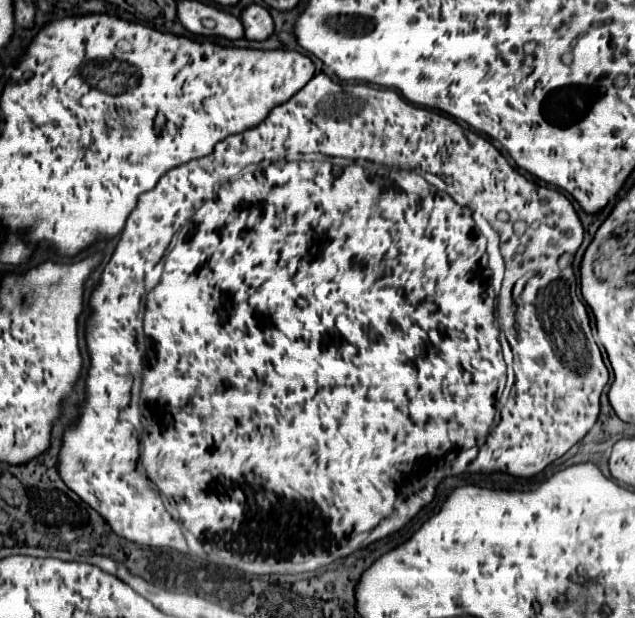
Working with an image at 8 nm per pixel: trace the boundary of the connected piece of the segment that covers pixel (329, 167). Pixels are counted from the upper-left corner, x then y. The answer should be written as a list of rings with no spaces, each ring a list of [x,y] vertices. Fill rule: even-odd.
[[[317,73],[317,75],[315,75],[315,77],[313,77],[313,79],[311,79],[311,81],[309,81],[309,83],[307,83],[307,85],[305,85],[305,87],[303,87],[303,89],[301,89],[301,91],[297,91],[297,93],[295,93],[295,95],[293,95],[293,97],[291,97],[291,99],[289,99],[289,101],[285,101],[285,103],[281,103],[281,105],[277,105],[277,107],[275,107],[275,109],[273,109],[273,111],[271,111],[271,113],[269,113],[269,117],[267,117],[267,119],[265,119],[265,121],[263,121],[263,123],[261,123],[261,125],[257,125],[257,127],[253,127],[253,129],[247,129],[247,131],[241,131],[241,133],[237,133],[237,135],[229,135],[229,137],[227,137],[227,139],[223,139],[223,141],[219,141],[219,143],[217,143],[217,145],[215,145],[215,151],[213,151],[213,153],[211,153],[211,155],[207,155],[207,157],[203,157],[203,159],[193,159],[193,161],[189,161],[189,163],[185,163],[185,165],[179,165],[179,167],[175,167],[175,169],[171,169],[171,171],[169,171],[169,173],[165,173],[165,175],[163,175],[163,177],[161,177],[161,181],[159,181],[159,183],[157,183],[157,187],[155,187],[155,189],[151,189],[151,191],[147,191],[147,193],[143,193],[143,195],[141,195],[141,197],[139,197],[139,203],[137,203],[137,207],[135,207],[135,211],[133,211],[133,213],[131,213],[131,217],[129,217],[129,219],[127,219],[127,225],[125,225],[125,229],[123,229],[123,235],[121,235],[121,239],[119,239],[119,243],[117,243],[117,247],[115,247],[115,251],[113,251],[113,255],[111,255],[111,257],[109,257],[109,261],[107,261],[107,263],[105,263],[105,267],[103,267],[103,271],[101,271],[101,277],[99,277],[99,283],[97,283],[97,287],[95,287],[95,289],[93,289],[93,291],[91,291],[91,297],[89,297],[89,307],[91,307],[91,315],[89,315],[89,317],[87,317],[87,329],[85,329],[85,339],[87,339],[87,351],[89,351],[89,357],[91,357],[91,367],[89,367],[89,375],[87,375],[87,377],[85,377],[85,401],[83,401],[83,403],[81,403],[81,405],[79,405],[79,415],[77,415],[77,417],[75,417],[75,419],[73,419],[73,421],[71,421],[71,423],[69,423],[69,425],[67,425],[67,427],[65,427],[65,431],[63,431],[63,437],[61,437],[61,447],[59,447],[59,455],[57,455],[57,471],[59,471],[59,473],[61,473],[61,481],[63,481],[63,483],[65,483],[65,485],[67,485],[67,487],[69,487],[69,489],[71,489],[71,491],[73,491],[73,493],[77,493],[77,495],[79,495],[79,497],[81,497],[81,501],[85,501],[85,505],[89,505],[89,507],[91,507],[91,509],[93,509],[93,511],[97,511],[97,513],[101,513],[101,517],[105,517],[105,521],[107,521],[107,525],[109,525],[109,527],[111,527],[111,529],[113,529],[113,533],[115,533],[115,535],[119,535],[119,537],[123,537],[123,539],[127,539],[127,541],[133,541],[133,543],[139,543],[139,545],[147,545],[147,547],[169,547],[169,549],[175,549],[175,551],[178,551],[178,541],[181,541],[181,545],[187,545],[187,543],[185,543],[185,537],[181,537],[181,525],[183,525],[183,527],[185,527],[185,529],[187,529],[187,531],[189,531],[189,533],[191,533],[191,535],[195,535],[195,537],[197,537],[197,539],[199,539],[199,543],[201,543],[201,545],[203,545],[203,549],[205,549],[205,553],[207,553],[207,557],[209,557],[209,561],[211,561],[211,563],[217,563],[217,565],[225,565],[225,567],[231,567],[231,569],[239,569],[239,571],[245,571],[245,573],[253,573],[253,575],[271,575],[271,573],[305,573],[305,571],[315,571],[315,569],[319,569],[319,567],[325,567],[325,565],[329,565],[329,563],[333,563],[333,561],[335,561],[335,559],[341,559],[341,557],[347,557],[347,555],[351,555],[351,553],[355,553],[355,551],[357,551],[357,549],[355,549],[355,537],[357,537],[357,535],[361,535],[361,533],[365,533],[365,547],[367,547],[367,545],[369,545],[369,543],[373,543],[373,541],[379,541],[379,539],[383,539],[383,537],[389,537],[389,535],[391,535],[391,533],[397,533],[397,531],[399,531],[399,529],[403,529],[403,527],[405,527],[405,525],[407,525],[407,523],[409,523],[409,521],[411,521],[411,519],[413,519],[413,517],[415,517],[415,515],[417,515],[417,513],[419,513],[419,511],[421,511],[421,509],[423,509],[423,507],[425,507],[425,505],[429,505],[429,503],[431,503],[431,499],[433,499],[433,495],[435,495],[435,492],[436,492],[436,487],[437,487],[437,485],[439,485],[439,481],[441,481],[441,479],[443,479],[443,477],[447,477],[447,475],[459,475],[459,473],[461,473],[461,471],[465,471],[465,467],[459,467],[459,465],[461,465],[461,461],[459,461],[459,459],[453,459],[453,465],[451,465],[451,467],[449,467],[449,465],[447,465],[447,467],[445,467],[445,461],[447,461],[447,459],[449,459],[449,455],[457,455],[457,453],[461,453],[461,451],[463,451],[463,449],[469,449],[469,447],[475,447],[475,441],[477,441],[477,439],[479,439],[479,437],[487,437],[487,431],[489,431],[489,427],[491,427],[491,423],[493,423],[493,417],[495,417],[495,405],[497,405],[497,401],[499,401],[499,393],[501,393],[501,391],[503,391],[503,383],[505,383],[505,361],[503,361],[503,351],[501,351],[501,341],[499,341],[499,335],[501,335],[501,331],[503,331],[503,333],[505,333],[505,335],[507,335],[507,341],[509,341],[509,345],[510,345],[510,346],[511,346],[511,349],[512,349],[512,351],[513,351],[513,354],[514,354],[514,356],[515,356],[515,364],[513,364],[513,368],[514,368],[514,372],[515,372],[515,385],[513,385],[513,389],[511,389],[511,393],[509,393],[509,401],[507,401],[507,403],[505,403],[505,405],[503,405],[503,407],[501,407],[501,409],[503,409],[503,411],[501,411],[501,417],[499,417],[499,423],[497,423],[497,425],[495,425],[495,429],[493,429],[493,431],[491,431],[491,433],[489,433],[489,437],[487,437],[487,441],[483,441],[483,443],[481,443],[481,447],[479,447],[479,449],[477,449],[477,455],[475,455],[475,470],[474,470],[474,469],[473,469],[473,468],[472,468],[472,467],[470,467],[470,469],[471,469],[471,470],[472,470],[472,473],[474,473],[474,472],[475,472],[475,473],[477,473],[477,471],[481,471],[481,473],[495,473],[495,471],[501,471],[501,473],[507,473],[507,475],[513,475],[513,477],[533,477],[533,475],[537,475],[537,473],[539,473],[539,471],[543,471],[543,469],[545,469],[545,467],[547,467],[547,465],[549,465],[549,463],[553,463],[553,461],[555,461],[555,459],[559,459],[559,457],[561,457],[561,455],[565,455],[565,453],[567,453],[567,451],[569,451],[569,449],[571,449],[571,447],[573,447],[573,445],[575,445],[575,443],[579,443],[579,441],[581,441],[581,439],[583,439],[583,437],[585,437],[585,435],[587,435],[587,433],[589,433],[589,429],[591,429],[591,427],[593,427],[593,425],[595,425],[595,421],[597,421],[597,415],[599,415],[599,395],[601,395],[601,391],[603,391],[603,385],[605,385],[605,383],[607,383],[607,381],[609,381],[609,373],[607,373],[607,367],[605,367],[605,365],[603,365],[603,359],[601,359],[601,351],[599,351],[599,347],[597,347],[597,343],[595,343],[595,339],[593,339],[593,335],[591,335],[591,327],[589,327],[589,317],[587,317],[587,309],[585,309],[585,305],[583,305],[583,301],[579,301],[579,285],[577,285],[577,279],[575,279],[575,269],[561,269],[561,267],[559,267],[559,263],[557,263],[557,261],[559,261],[559,257],[561,257],[561,255],[563,255],[563,253],[569,253],[569,255],[573,255],[573,253],[575,253],[575,251],[577,251],[577,249],[579,249],[579,245],[581,245],[581,241],[583,241],[583,227],[581,227],[581,221],[579,221],[579,217],[577,217],[577,213],[575,213],[575,209],[573,209],[573,205],[571,205],[571,203],[569,203],[569,199],[567,199],[567,197],[565,197],[565,195],[563,195],[563,193],[561,193],[561,191],[557,191],[557,189],[551,189],[551,187],[541,187],[541,185],[537,185],[537,183],[531,183],[531,181],[529,181],[529,179],[525,179],[525,177],[523,177],[523,175],[521,175],[521,173],[517,173],[517,171],[515,171],[515,169],[513,169],[513,167],[511,167],[511,165],[509,165],[509,163],[507,163],[507,159],[505,159],[505,157],[503,157],[503,155],[501,155],[501,153],[499,153],[499,149],[495,149],[495,147],[493,147],[493,145],[491,145],[491,143],[489,143],[489,141],[487,141],[487,139],[485,139],[485,137],[481,137],[481,135],[477,135],[477,133],[473,133],[473,131],[469,131],[469,129],[465,129],[465,131],[463,131],[463,127],[461,127],[461,125],[459,125],[459,123],[455,123],[455,121],[451,121],[451,119],[449,119],[449,117],[445,117],[445,115],[439,115],[439,113],[437,113],[437,111],[433,111],[433,109],[425,109],[425,107],[419,107],[419,105],[413,105],[413,103],[409,103],[409,101],[405,101],[405,99],[403,99],[403,97],[401,97],[401,95],[399,95],[399,93],[397,93],[397,91],[393,91],[393,89],[381,89],[381,87],[371,87],[371,85],[359,85],[359,83],[357,83],[357,85],[353,85],[353,83],[343,83],[343,85],[341,85],[341,83],[335,83],[335,81],[331,81],[331,79],[329,79],[329,77],[327,77],[327,75],[325,75],[325,73]],[[295,151],[299,151],[299,153],[301,153],[301,155],[303,155],[303,154],[311,154],[311,153],[323,153],[323,155],[326,155],[326,156],[329,156],[329,157],[345,157],[345,159],[353,159],[353,161],[355,161],[355,159],[365,159],[365,161],[371,161],[371,163],[377,163],[377,169],[365,169],[365,167],[361,167],[361,165],[355,165],[355,163],[349,163],[349,165],[345,165],[345,167],[339,167],[339,165],[333,165],[333,163],[329,163],[329,161],[305,161],[305,159],[293,159],[293,157],[295,157]],[[423,173],[433,173],[433,175],[437,175],[437,177],[441,177],[441,183],[443,183],[443,188],[444,188],[444,189],[445,189],[445,191],[441,191],[441,189],[437,189],[437,187],[435,187],[435,185],[431,185],[431,183],[427,183],[427,181],[425,181],[425,177],[423,177]],[[499,211],[505,211],[505,213],[507,213],[507,215],[509,215],[509,219],[507,219],[507,221],[499,221],[499,219],[497,219],[497,213],[499,213]],[[179,213],[181,213],[181,225],[183,225],[183,223],[185,223],[185,221],[189,221],[189,217],[191,217],[191,221],[189,221],[189,223],[191,223],[191,225],[189,225],[189,229],[185,229],[185,231],[183,231],[183,233],[179,233],[179,237],[177,237],[177,243],[175,243],[175,245],[173,245],[173,249],[171,249],[171,251],[169,251],[169,253],[165,253],[165,251],[167,251],[167,245],[169,245],[169,239],[171,239],[171,237],[173,237],[173,235],[175,235],[175,233],[177,233],[177,229],[179,229]],[[519,219],[523,219],[523,221],[525,221],[525,223],[527,223],[527,225],[531,225],[531,223],[539,223],[539,225],[537,225],[537,229],[535,229],[535,235],[533,235],[533,237],[527,237],[527,235],[521,235],[521,237],[519,237],[519,235],[515,235],[515,233],[513,233],[513,223],[515,223],[515,221],[519,221]],[[161,257],[163,257],[163,270],[154,270],[154,268],[155,268],[155,266],[156,266],[156,265],[157,265],[157,263],[159,263],[159,262],[160,262],[160,261],[161,261]],[[527,273],[533,273],[533,275],[531,275],[531,277],[529,277],[529,279],[527,279],[527,283],[525,283],[525,287],[523,287],[523,293],[521,293],[521,295],[519,295],[519,297],[513,297],[513,287],[515,287],[515,283],[517,283],[517,281],[519,281],[519,279],[521,279],[521,277],[523,277],[523,275],[527,275]],[[146,288],[149,288],[149,290],[151,290],[151,291],[149,291],[149,293],[147,293],[147,295],[145,295],[145,315],[143,315],[143,324],[142,324],[142,317],[140,317],[140,316],[141,316],[141,310],[140,310],[140,309],[141,309],[141,297],[143,297],[143,291],[146,291]],[[140,373],[141,373],[141,395],[143,395],[143,399],[145,399],[145,401],[147,401],[147,413],[149,413],[149,417],[147,417],[147,419],[143,419],[143,427],[145,427],[145,431],[147,431],[147,437],[145,437],[145,439],[138,439],[138,440],[139,440],[139,445],[140,445],[140,449],[141,449],[141,459],[139,459],[139,445],[137,445],[137,441],[135,441],[135,429],[133,429],[133,427],[131,427],[131,425],[129,425],[129,423],[127,423],[127,421],[123,421],[123,419],[121,419],[121,407],[127,407],[127,403],[129,403],[129,402],[130,402],[130,396],[131,396],[131,387],[132,387],[132,385],[133,385],[133,381],[134,381],[134,375],[135,375],[135,374],[140,374]]]

